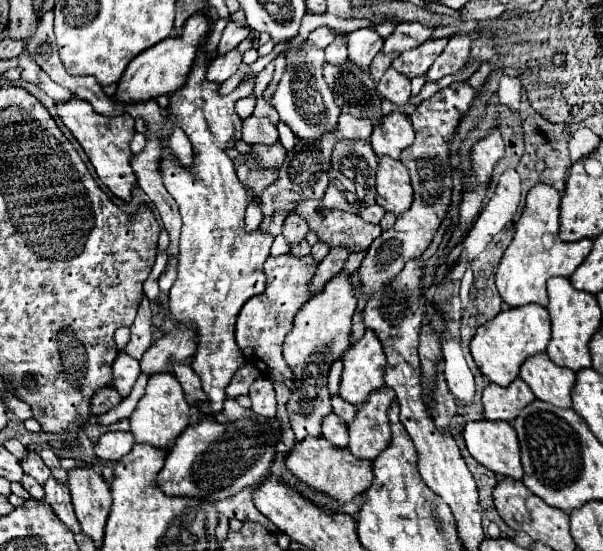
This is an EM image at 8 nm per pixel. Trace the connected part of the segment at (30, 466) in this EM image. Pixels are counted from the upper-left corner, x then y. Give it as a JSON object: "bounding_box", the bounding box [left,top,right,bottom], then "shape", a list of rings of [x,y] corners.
{"bounding_box":[21,454,51,486],"shape":[[[29,454],[25,460],[21,460],[21,466],[23,466],[23,472],[31,478],[35,478],[41,486],[49,480],[51,472],[49,468],[43,464],[43,460],[39,458],[39,454]]]}

